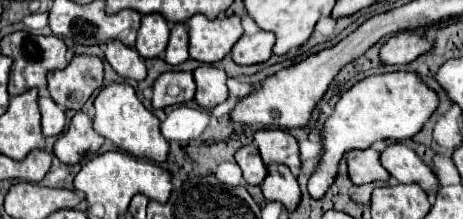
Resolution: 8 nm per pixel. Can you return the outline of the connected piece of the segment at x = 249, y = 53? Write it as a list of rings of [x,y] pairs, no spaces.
[[[259,31],[257,35],[243,35],[233,45],[233,61],[237,65],[255,65],[265,63],[271,57],[271,49],[275,45],[275,35],[267,31]]]

